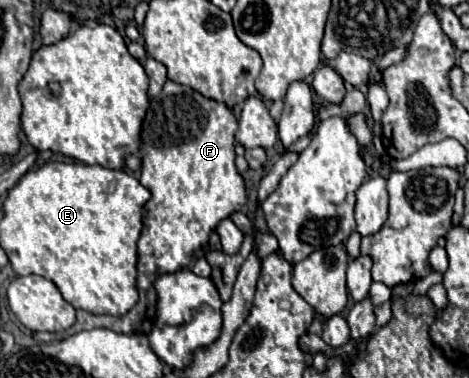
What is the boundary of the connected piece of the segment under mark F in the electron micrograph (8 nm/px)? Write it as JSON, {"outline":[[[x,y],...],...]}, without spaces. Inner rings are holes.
{"outline":[[[166,81],[158,97],[150,99],[150,109],[142,127],[142,177],[140,183],[152,193],[144,205],[144,229],[138,241],[138,291],[140,301],[124,317],[90,315],[78,311],[76,333],[104,327],[116,333],[150,333],[156,317],[154,281],[164,273],[176,273],[190,263],[194,251],[208,247],[210,233],[220,221],[246,205],[246,185],[236,169],[234,135],[238,119],[234,111],[214,99],[202,97],[192,87]]]}

